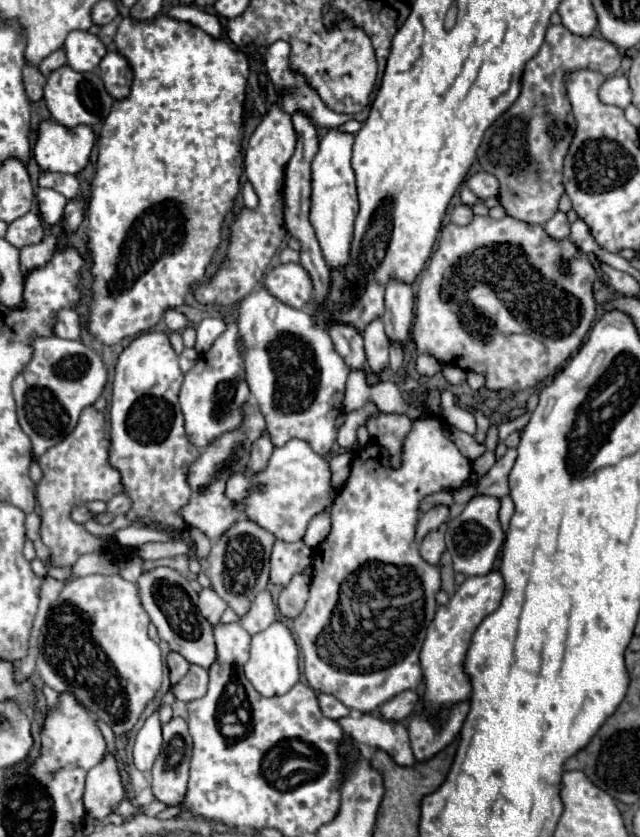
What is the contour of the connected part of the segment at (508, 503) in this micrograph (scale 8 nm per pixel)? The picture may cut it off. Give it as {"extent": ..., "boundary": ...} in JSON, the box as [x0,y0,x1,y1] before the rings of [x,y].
{"extent":[499,496,513,530],"boundary":[[[503,496],[501,498],[501,512],[499,512],[499,520],[501,520],[501,526],[503,526],[503,530],[507,530],[509,528],[509,518],[513,516],[513,500],[509,498],[509,496]]]}

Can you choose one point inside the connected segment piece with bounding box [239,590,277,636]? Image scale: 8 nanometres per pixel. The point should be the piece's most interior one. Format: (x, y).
(263, 612)

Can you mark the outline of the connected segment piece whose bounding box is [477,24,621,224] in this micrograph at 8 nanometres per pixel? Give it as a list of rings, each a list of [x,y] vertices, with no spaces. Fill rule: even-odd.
[[[549,26],[545,42],[535,58],[531,58],[523,72],[523,88],[519,98],[511,104],[507,112],[503,112],[495,124],[485,132],[483,142],[477,150],[477,160],[485,172],[495,174],[501,182],[499,200],[505,206],[507,214],[529,222],[529,224],[545,224],[559,206],[559,198],[565,192],[563,188],[563,158],[569,150],[571,138],[575,134],[575,118],[571,112],[571,104],[565,90],[565,70],[605,70],[605,76],[613,76],[621,66],[621,54],[605,38],[599,36],[573,36],[565,26]]]

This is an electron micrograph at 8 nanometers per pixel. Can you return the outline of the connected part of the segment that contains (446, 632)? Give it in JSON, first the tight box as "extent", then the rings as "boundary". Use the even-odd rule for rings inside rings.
{"extent":[419,572,501,716],"boundary":[[[489,572],[485,576],[473,576],[467,578],[453,598],[437,608],[437,614],[433,622],[427,628],[427,638],[421,648],[419,660],[423,668],[423,678],[425,678],[425,698],[423,698],[423,712],[427,716],[435,716],[441,708],[449,708],[457,702],[465,702],[471,694],[471,682],[467,674],[463,672],[463,660],[471,642],[473,632],[477,626],[483,622],[485,616],[495,612],[501,602],[501,574],[499,572]]]}

